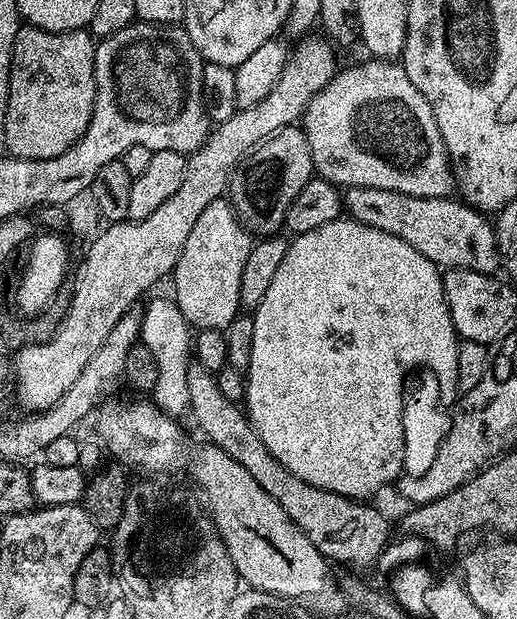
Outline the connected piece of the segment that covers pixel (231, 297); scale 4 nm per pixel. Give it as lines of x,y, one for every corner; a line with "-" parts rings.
228,197
211,200
211,204
203,208
199,220
195,220
187,235
183,252
179,252
179,260
171,275
172,297
190,327
223,332
229,327
231,320
237,318
242,307
239,284
254,241
254,235
239,221

